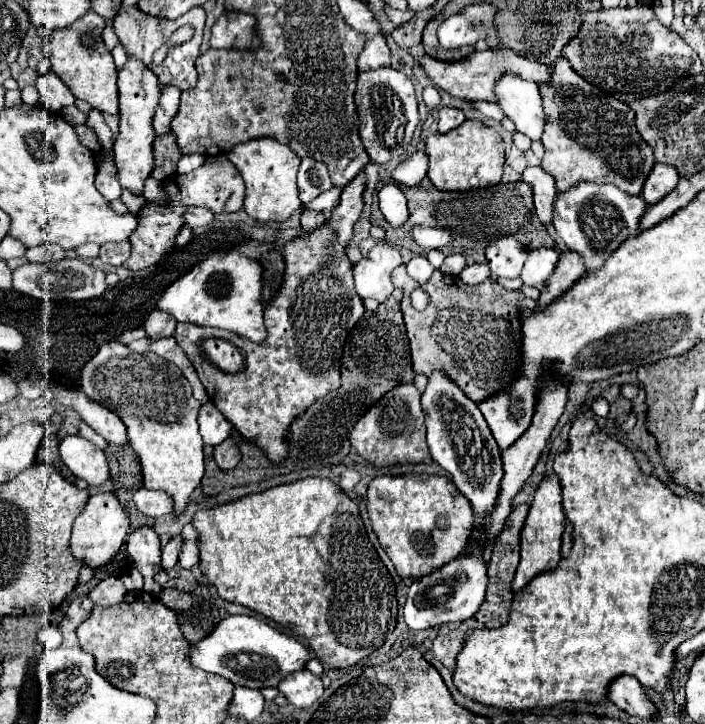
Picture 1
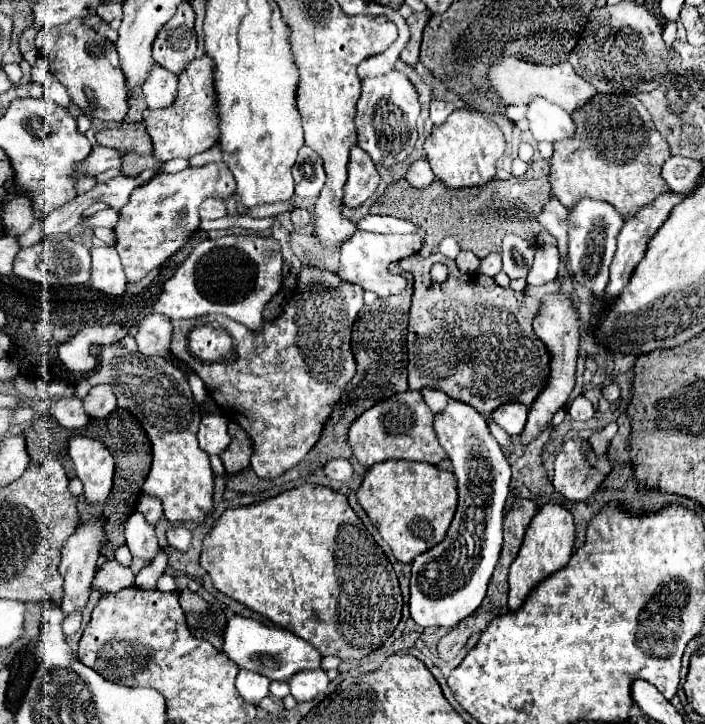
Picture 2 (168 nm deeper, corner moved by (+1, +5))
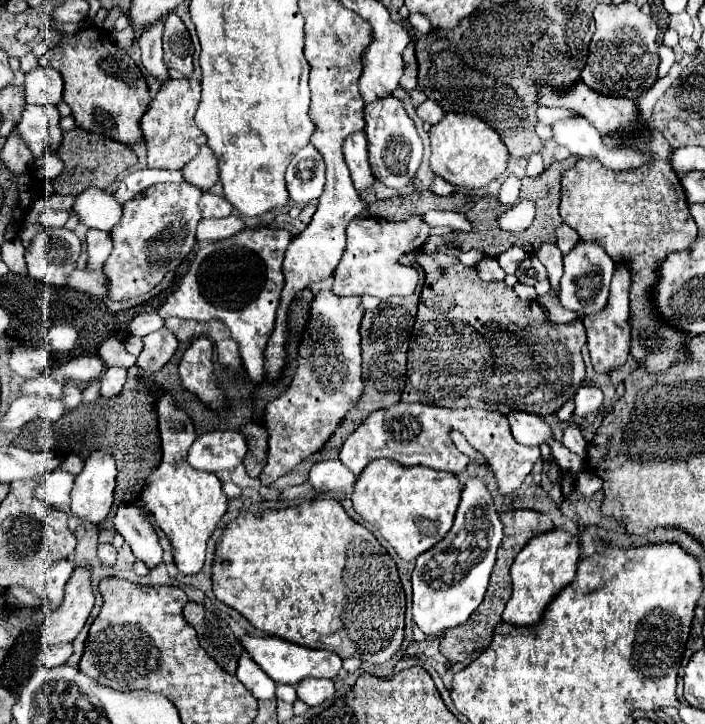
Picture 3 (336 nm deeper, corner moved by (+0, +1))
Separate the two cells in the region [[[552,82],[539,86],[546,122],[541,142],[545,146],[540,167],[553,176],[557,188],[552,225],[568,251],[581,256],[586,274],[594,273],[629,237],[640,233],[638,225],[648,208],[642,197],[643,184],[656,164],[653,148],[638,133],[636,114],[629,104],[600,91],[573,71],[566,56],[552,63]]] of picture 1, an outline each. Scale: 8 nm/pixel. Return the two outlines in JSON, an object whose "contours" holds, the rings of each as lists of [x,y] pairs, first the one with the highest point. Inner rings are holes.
{"contours":[[[[566,56],[552,63],[552,82],[539,86],[546,122],[541,142],[545,146],[540,167],[553,176],[557,192],[564,192],[581,182],[611,184],[632,196],[642,196],[643,184],[656,164],[653,148],[638,133],[636,114],[629,104],[600,91],[573,71]]],[[[581,182],[557,193],[552,225],[567,245],[568,251],[581,256],[586,274],[594,273],[623,241],[640,233],[638,225],[646,208],[648,204],[642,196],[629,195],[611,184]]]]}

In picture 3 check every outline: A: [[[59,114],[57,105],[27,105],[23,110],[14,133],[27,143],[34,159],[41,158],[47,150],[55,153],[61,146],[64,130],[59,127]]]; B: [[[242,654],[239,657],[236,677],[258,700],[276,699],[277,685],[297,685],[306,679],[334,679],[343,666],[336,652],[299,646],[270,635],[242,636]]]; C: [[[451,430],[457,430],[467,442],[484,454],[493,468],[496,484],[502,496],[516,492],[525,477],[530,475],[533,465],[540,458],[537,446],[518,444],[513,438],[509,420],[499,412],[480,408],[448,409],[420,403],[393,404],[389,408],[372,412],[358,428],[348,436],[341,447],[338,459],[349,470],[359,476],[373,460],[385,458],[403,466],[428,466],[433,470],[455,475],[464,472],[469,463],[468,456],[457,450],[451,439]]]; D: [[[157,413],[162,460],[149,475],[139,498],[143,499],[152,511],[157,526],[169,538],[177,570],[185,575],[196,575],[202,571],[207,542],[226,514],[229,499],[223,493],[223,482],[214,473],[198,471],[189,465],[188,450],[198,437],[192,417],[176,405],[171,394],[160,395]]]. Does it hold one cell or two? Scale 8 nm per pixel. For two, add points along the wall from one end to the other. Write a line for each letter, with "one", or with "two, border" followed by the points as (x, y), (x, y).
A: one
B: two, border (243, 650), (259, 666), (277, 684)
C: one
D: one

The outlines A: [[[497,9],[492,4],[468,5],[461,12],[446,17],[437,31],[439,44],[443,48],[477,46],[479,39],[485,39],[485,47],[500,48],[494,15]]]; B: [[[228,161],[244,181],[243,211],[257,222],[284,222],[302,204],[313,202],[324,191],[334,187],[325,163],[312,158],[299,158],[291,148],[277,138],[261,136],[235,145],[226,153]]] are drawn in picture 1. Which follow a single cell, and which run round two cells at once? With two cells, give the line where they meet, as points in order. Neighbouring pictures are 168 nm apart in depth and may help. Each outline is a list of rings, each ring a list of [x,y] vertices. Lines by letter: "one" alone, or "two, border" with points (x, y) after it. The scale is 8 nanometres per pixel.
A: one
B: two, border (302, 158), (296, 172), (298, 199), (302, 203)

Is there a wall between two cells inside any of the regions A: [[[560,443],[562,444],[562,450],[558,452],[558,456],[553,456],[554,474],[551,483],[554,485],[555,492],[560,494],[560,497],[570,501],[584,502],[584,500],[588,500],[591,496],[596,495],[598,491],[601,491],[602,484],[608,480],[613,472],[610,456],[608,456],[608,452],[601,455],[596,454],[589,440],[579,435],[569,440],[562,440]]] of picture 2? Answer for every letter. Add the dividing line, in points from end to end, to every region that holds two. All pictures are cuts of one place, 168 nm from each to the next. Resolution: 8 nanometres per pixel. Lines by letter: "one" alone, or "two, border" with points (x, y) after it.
A: one

